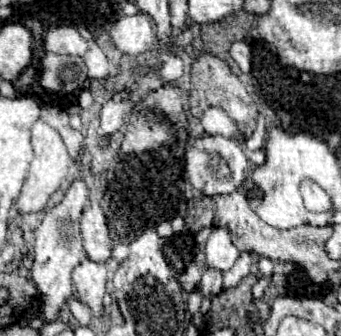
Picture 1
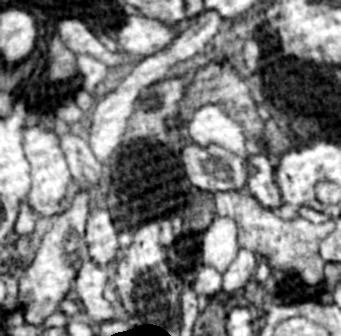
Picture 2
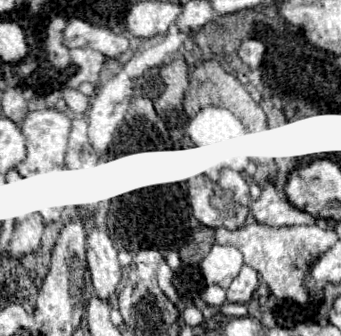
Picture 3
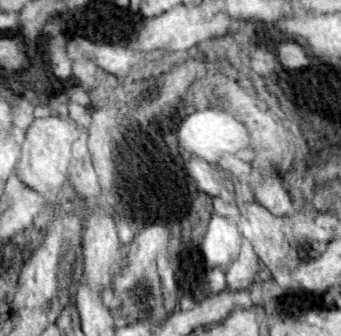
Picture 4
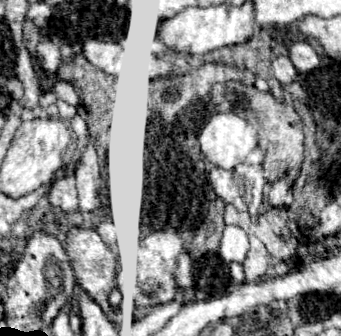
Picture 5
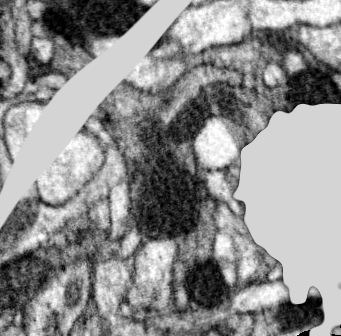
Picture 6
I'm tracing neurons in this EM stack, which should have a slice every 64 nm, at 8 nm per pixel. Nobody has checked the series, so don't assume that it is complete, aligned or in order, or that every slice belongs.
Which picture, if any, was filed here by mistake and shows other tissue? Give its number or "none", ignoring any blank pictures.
none

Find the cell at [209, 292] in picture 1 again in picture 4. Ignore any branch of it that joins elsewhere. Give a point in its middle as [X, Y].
[217, 280]

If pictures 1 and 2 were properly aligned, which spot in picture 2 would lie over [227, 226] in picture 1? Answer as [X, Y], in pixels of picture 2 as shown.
[227, 220]

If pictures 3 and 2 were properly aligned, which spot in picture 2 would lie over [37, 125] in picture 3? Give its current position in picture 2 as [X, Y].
[32, 145]

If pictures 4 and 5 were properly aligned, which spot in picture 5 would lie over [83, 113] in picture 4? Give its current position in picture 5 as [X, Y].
[74, 115]

